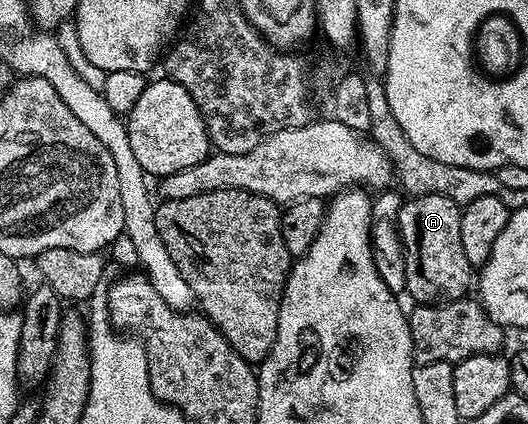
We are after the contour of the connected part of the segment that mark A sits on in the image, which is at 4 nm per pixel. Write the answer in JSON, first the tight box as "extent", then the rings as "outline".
{"extent":[398,194,472,304],"outline":[[[440,194],[410,196],[398,215],[398,232],[406,248],[406,292],[418,304],[461,300],[472,288],[472,265],[460,242],[462,208]]]}

